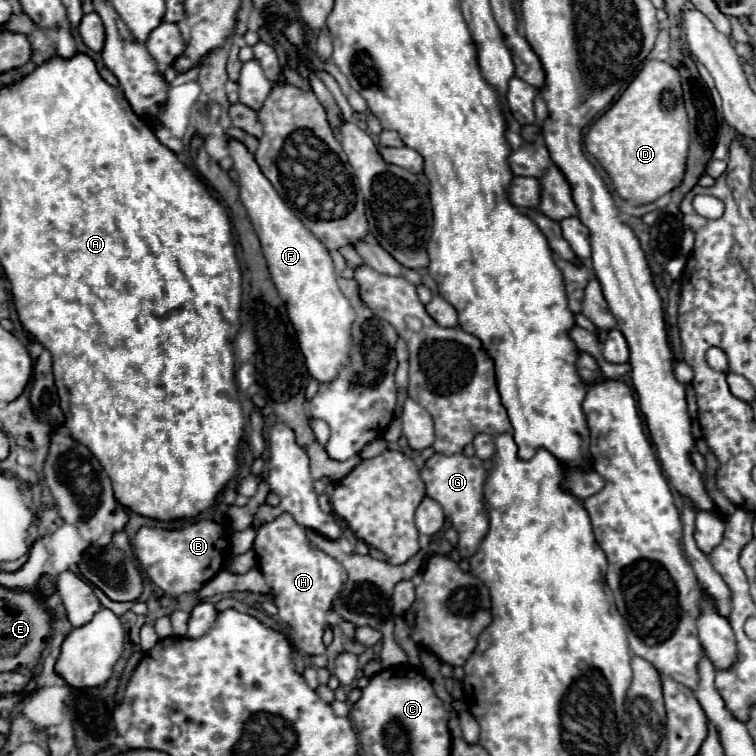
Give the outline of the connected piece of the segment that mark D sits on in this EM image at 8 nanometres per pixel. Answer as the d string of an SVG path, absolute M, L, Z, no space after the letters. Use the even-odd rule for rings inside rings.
M648 60L624 94L590 126L584 146L606 170L614 190L624 200L650 204L682 182L688 140L678 70L666 62Z

